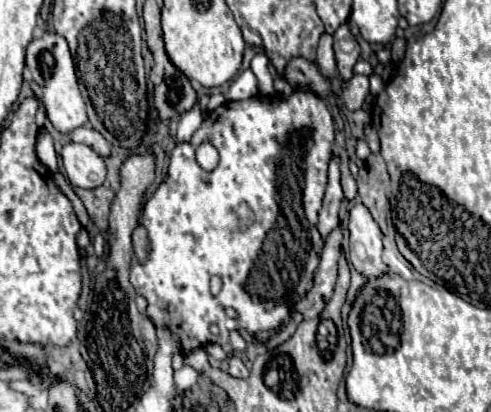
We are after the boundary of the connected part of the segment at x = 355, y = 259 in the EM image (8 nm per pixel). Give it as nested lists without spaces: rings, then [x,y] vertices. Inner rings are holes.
[[[357,203],[349,211],[349,249],[353,267],[367,279],[383,277],[389,267],[383,263],[383,233],[365,205]]]

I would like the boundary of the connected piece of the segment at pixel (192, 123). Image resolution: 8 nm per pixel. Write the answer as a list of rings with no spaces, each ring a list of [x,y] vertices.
[[[199,103],[193,105],[193,109],[189,109],[181,119],[179,119],[179,127],[177,127],[177,141],[187,141],[201,125],[201,121],[205,119],[205,111],[201,109]]]

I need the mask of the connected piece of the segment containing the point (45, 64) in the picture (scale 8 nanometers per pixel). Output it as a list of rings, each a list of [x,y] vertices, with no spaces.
[[[45,31],[39,39],[33,39],[29,43],[25,63],[27,63],[27,69],[33,75],[33,81],[43,91],[41,101],[47,109],[47,117],[53,123],[53,127],[61,133],[71,133],[73,129],[85,125],[87,123],[85,101],[83,101],[81,91],[79,91],[79,81],[77,81],[77,75],[75,75],[73,57],[71,57],[71,51],[69,51],[69,45],[67,45],[65,37],[61,37],[59,33]]]

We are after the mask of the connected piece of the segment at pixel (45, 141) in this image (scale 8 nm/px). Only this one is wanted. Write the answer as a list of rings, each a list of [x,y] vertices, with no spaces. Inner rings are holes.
[[[41,129],[41,131],[43,131],[43,135],[39,135],[39,139],[37,139],[37,157],[47,169],[55,171],[57,169],[57,155],[53,149],[51,135],[45,129]]]

